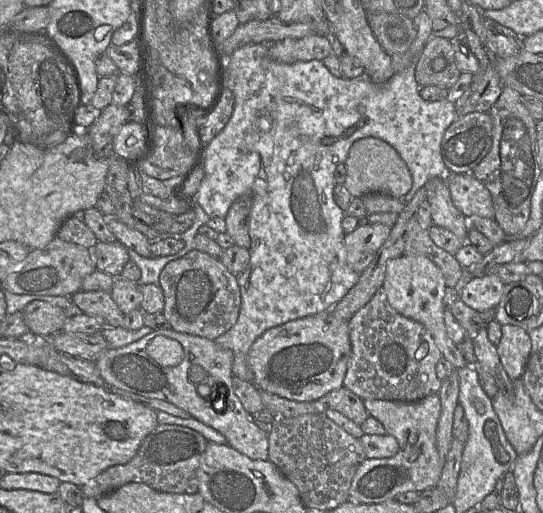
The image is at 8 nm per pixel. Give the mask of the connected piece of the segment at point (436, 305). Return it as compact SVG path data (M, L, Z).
M403 254L387 262L382 288L386 293L389 304L401 315L424 325L433 337L442 356L454 368L459 369L467 366L468 363L446 332L444 323L445 306L443 304L446 287L441 270L427 257Z

